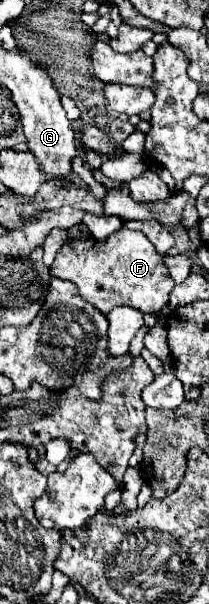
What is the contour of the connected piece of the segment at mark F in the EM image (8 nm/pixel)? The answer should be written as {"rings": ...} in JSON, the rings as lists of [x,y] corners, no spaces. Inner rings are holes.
{"rings":[[[119,229],[105,243],[95,239],[69,239],[57,253],[51,275],[71,281],[79,287],[81,297],[107,315],[117,305],[129,305],[143,313],[157,313],[169,303],[173,281],[163,265],[163,255],[153,243],[137,231]]]}

